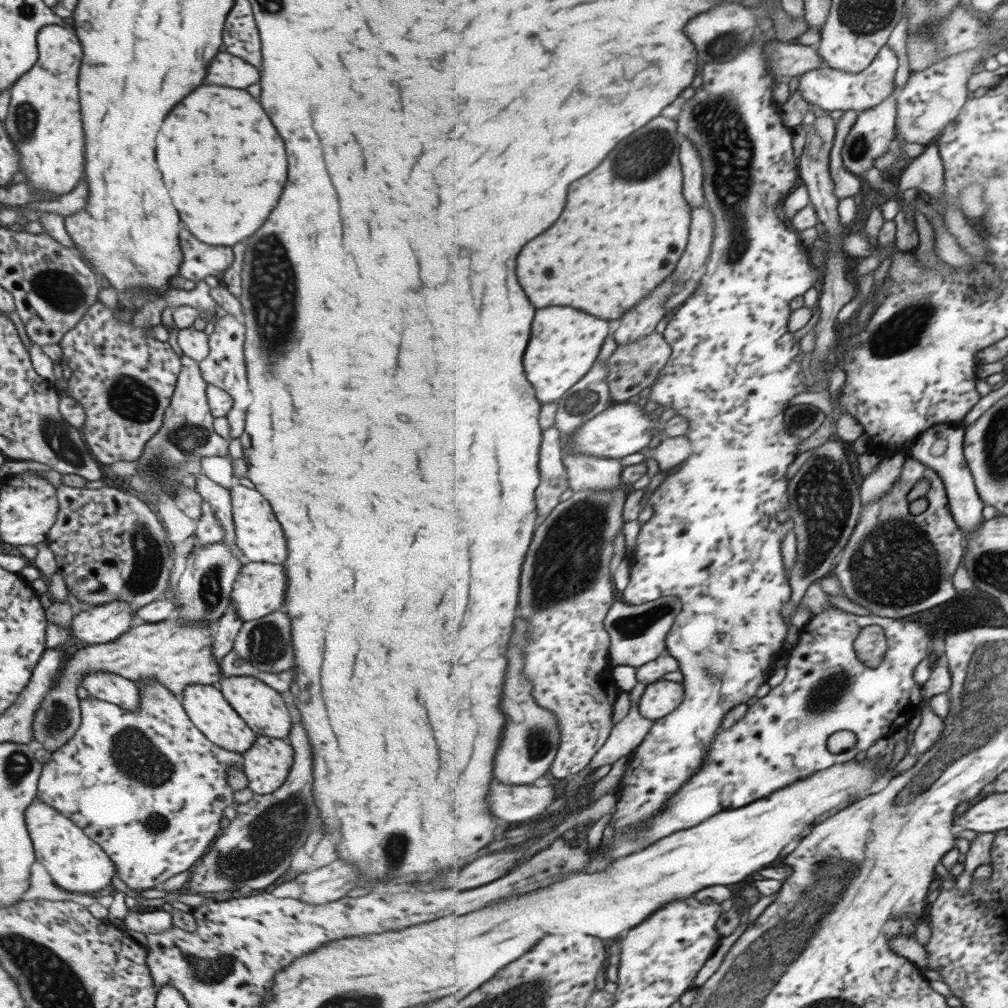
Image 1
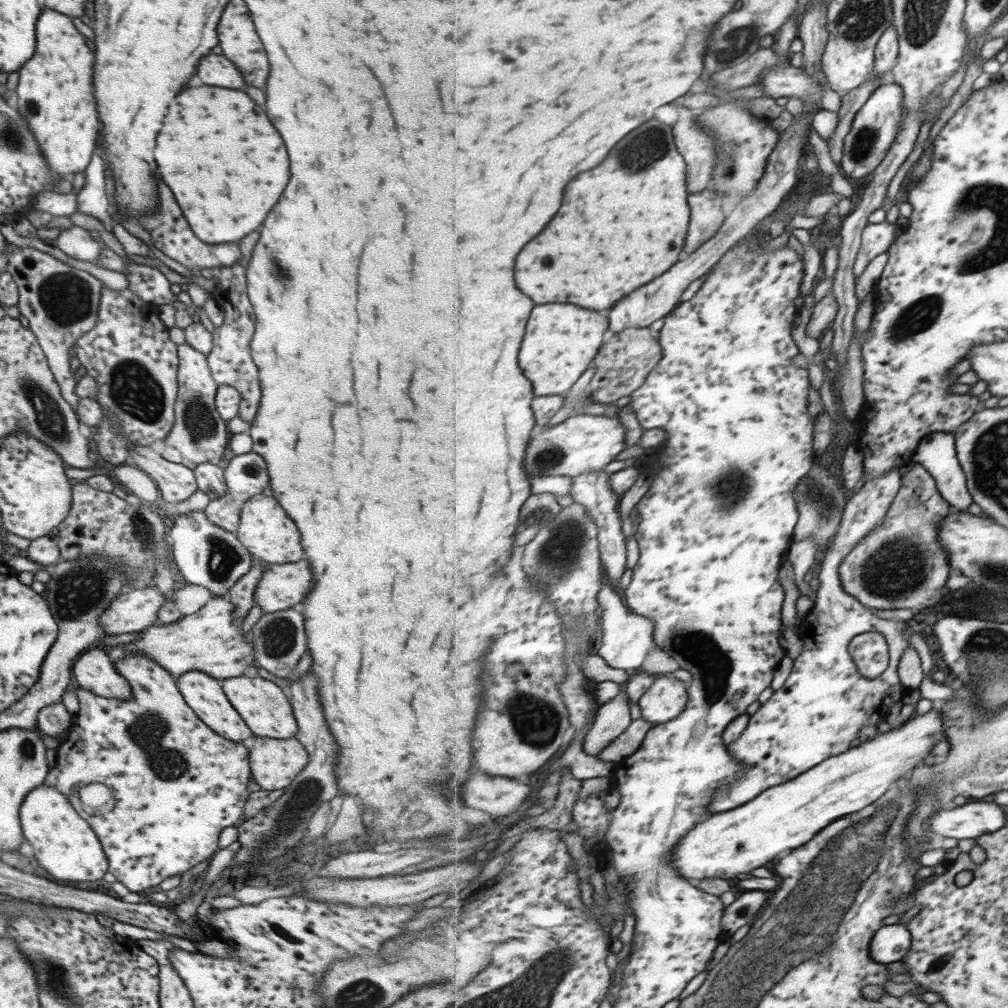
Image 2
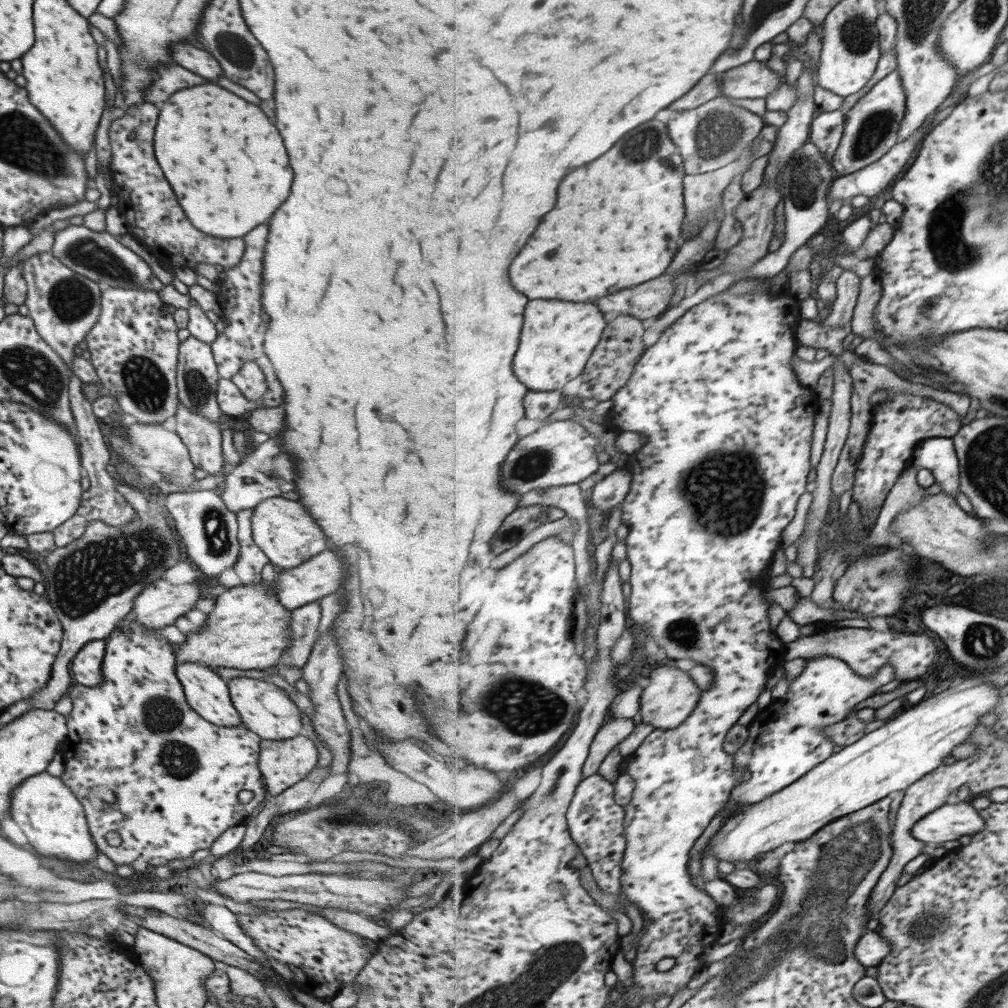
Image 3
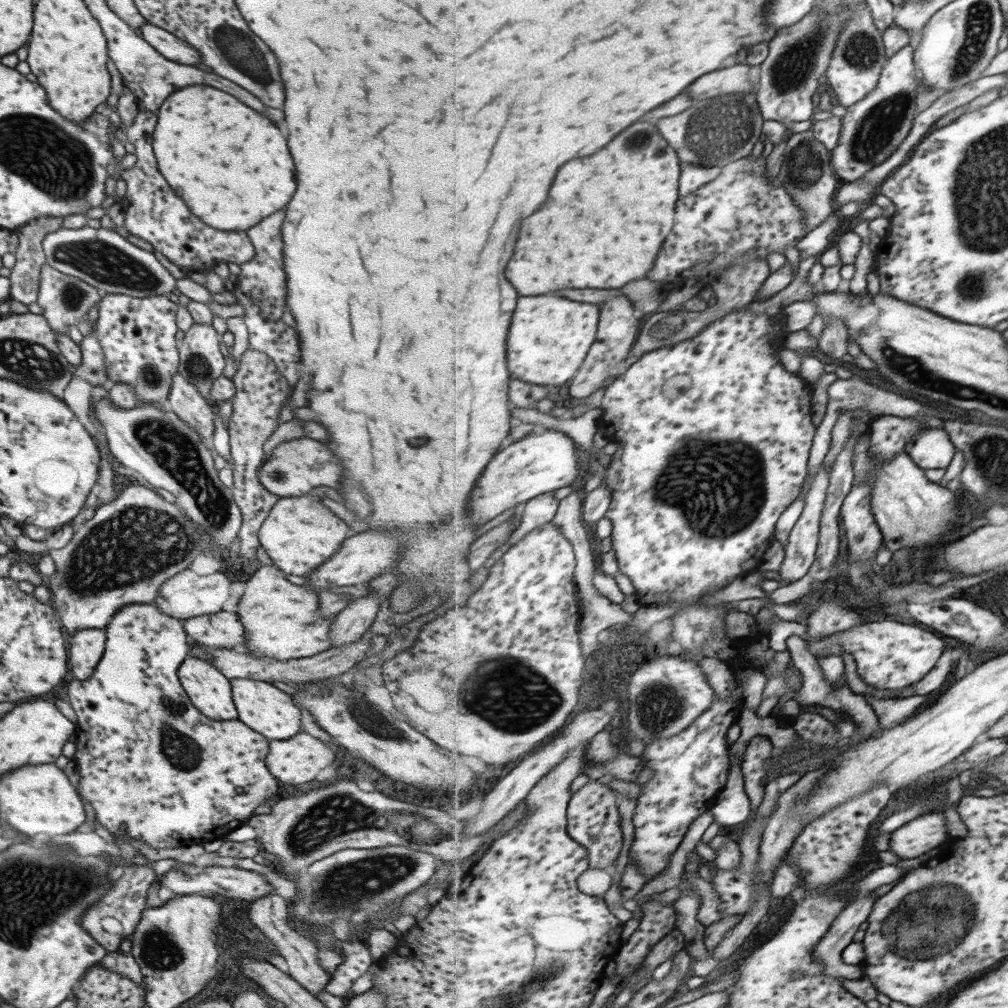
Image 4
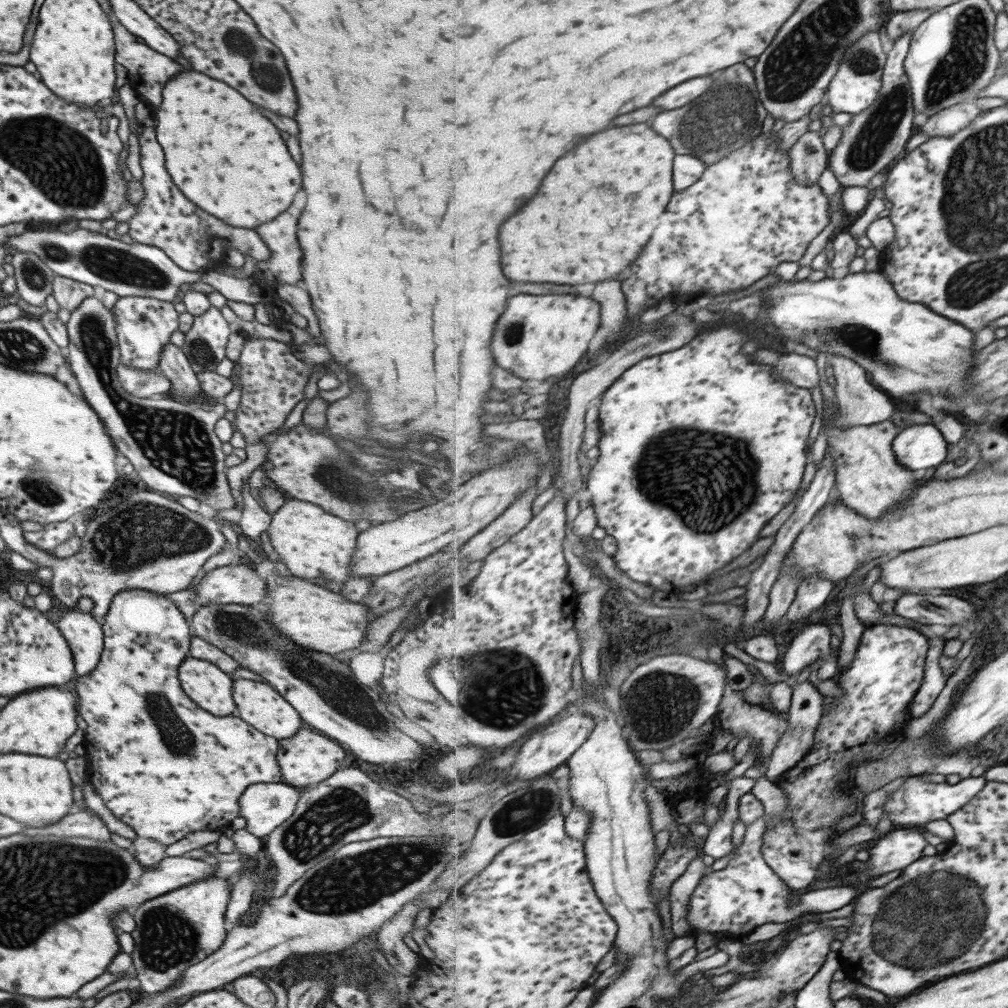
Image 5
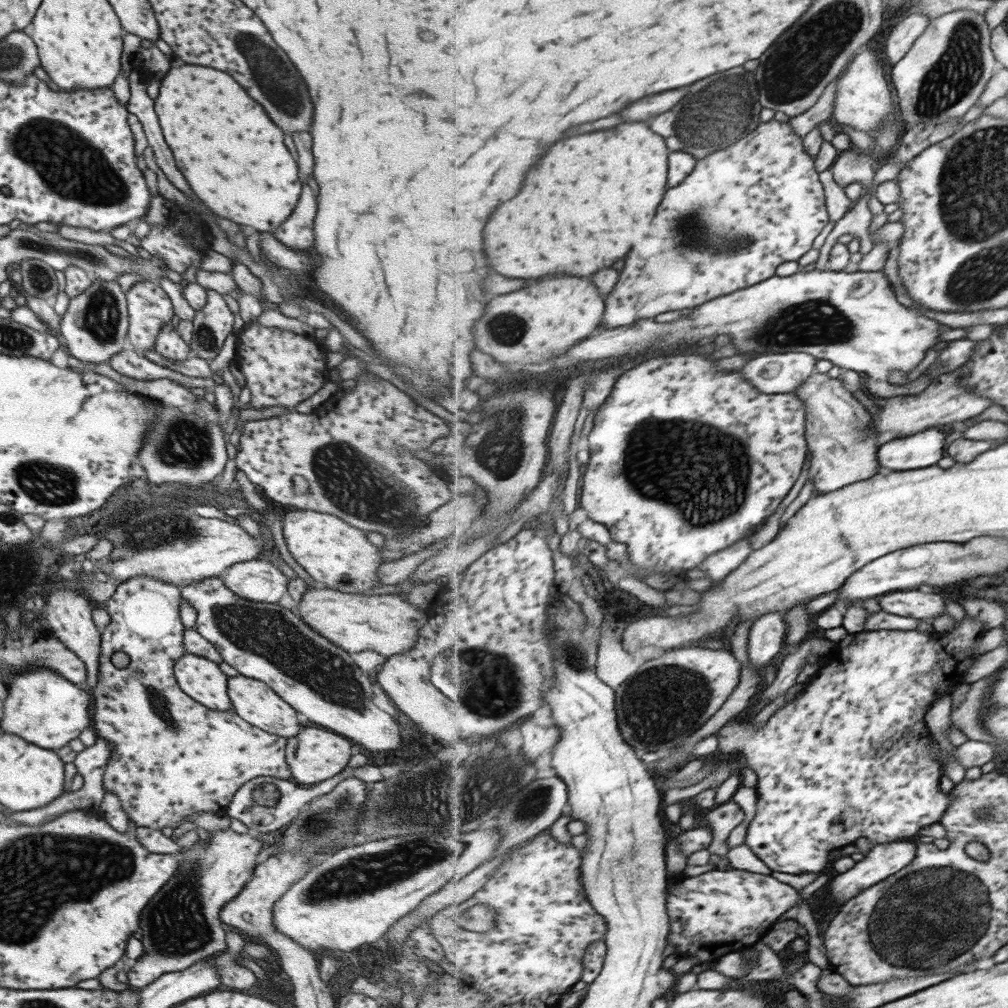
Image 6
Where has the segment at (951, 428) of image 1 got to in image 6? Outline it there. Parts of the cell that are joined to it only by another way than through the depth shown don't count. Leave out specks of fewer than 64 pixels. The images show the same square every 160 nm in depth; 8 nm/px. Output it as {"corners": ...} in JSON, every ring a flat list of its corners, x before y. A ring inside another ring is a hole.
{"corners":[[931,428,915,436,906,436,882,444,877,451,880,466,894,471,933,466,945,454,946,434]]}

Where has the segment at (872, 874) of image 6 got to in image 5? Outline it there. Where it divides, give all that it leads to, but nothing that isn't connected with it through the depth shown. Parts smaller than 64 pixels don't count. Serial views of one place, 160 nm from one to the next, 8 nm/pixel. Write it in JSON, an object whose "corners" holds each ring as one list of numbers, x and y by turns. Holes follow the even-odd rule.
{"corners":[[897,828,880,837,883,838,871,850,869,870,873,876,883,876,895,870,903,871,916,860,922,858,927,848,927,840,923,836,923,828]]}

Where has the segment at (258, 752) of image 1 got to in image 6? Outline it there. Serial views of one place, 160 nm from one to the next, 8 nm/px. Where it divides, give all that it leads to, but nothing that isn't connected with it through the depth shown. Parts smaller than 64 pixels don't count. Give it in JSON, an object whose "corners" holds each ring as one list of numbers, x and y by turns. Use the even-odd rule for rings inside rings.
{"corners":[[310,725,302,727,295,736,286,739,283,756,290,770,289,780,299,784,317,784,343,770,351,758,351,744,348,738,340,734]]}

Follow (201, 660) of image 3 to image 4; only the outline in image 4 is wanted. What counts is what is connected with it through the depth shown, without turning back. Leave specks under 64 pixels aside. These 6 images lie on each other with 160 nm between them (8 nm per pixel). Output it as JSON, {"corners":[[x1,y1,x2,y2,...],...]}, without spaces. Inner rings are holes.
{"corners":[[273,563,261,565,249,579,244,582,243,595,239,597,237,610,233,614,239,617,239,624,243,628,245,638,245,653,255,658,265,657,277,661,311,657,331,647,329,642,330,618,319,617,317,610,318,594,307,590,303,585,291,584,285,579,285,573,281,572]]}

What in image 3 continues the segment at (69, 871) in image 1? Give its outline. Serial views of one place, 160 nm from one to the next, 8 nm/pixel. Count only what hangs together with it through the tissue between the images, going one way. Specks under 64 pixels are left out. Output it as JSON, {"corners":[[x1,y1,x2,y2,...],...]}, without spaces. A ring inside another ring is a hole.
{"corners":[[46,771,22,780,10,792,10,816,28,840,28,847,36,854,52,856,69,862,94,864,96,846,91,841,88,824,81,803,61,782]]}

